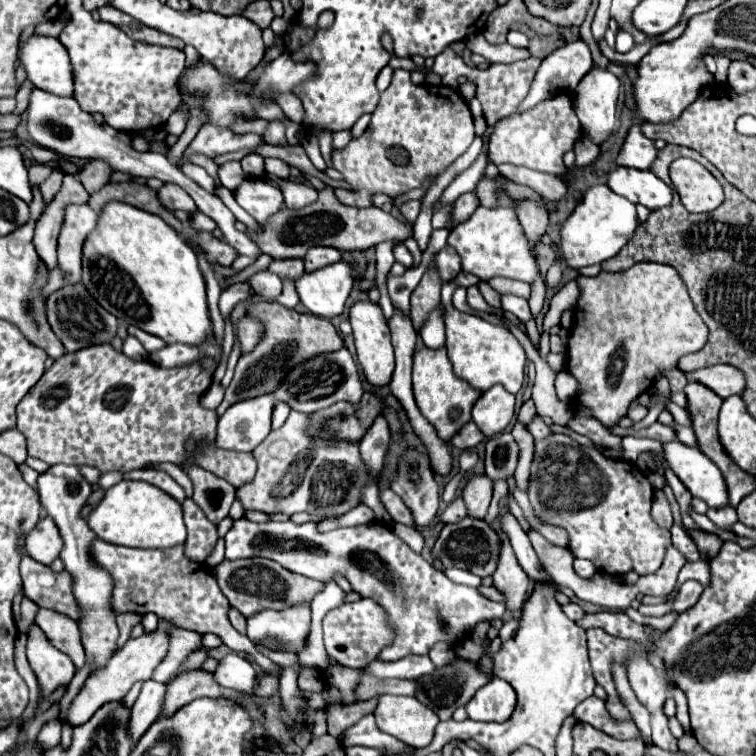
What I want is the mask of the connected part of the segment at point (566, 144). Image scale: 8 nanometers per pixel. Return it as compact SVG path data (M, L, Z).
M556 96L540 102L536 108L524 112L524 114L512 114L504 120L500 120L494 126L494 134L490 140L490 162L492 164L516 164L526 166L540 172L556 172L562 174L566 170L562 162L562 154L574 148L574 142L580 136L580 122L576 114L572 112L572 104L566 96Z

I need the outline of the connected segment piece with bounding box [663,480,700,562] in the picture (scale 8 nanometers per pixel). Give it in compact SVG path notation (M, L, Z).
M667 480L663 491L671 505L674 524L670 529L672 545L676 547L688 560L688 562L694 562L700 559L700 553L693 542L693 540L686 534L684 529L682 528L682 517L680 514L680 508L676 499L674 498L674 494L672 489L670 488Z

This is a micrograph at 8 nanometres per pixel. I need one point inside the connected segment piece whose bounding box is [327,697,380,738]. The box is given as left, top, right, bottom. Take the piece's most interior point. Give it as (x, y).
(340, 718)

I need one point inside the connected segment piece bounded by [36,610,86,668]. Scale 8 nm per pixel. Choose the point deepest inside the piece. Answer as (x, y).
(63, 634)

